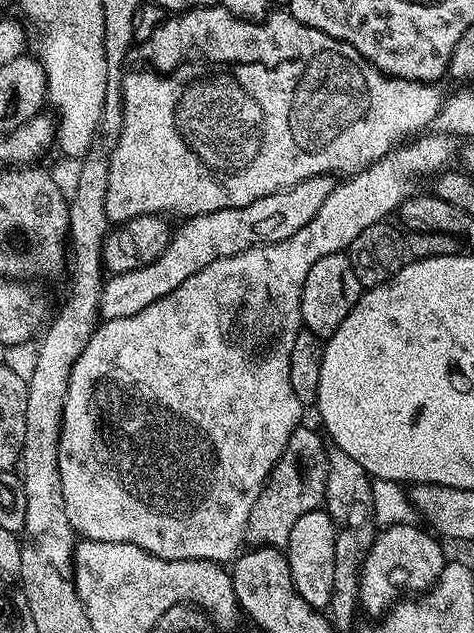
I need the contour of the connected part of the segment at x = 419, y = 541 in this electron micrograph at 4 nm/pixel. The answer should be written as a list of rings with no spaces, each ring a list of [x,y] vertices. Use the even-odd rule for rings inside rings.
[[[413,525],[389,526],[375,536],[361,567],[358,595],[364,613],[383,616],[394,599],[406,589],[427,592],[437,584],[446,564],[442,543],[431,532],[426,533]]]

